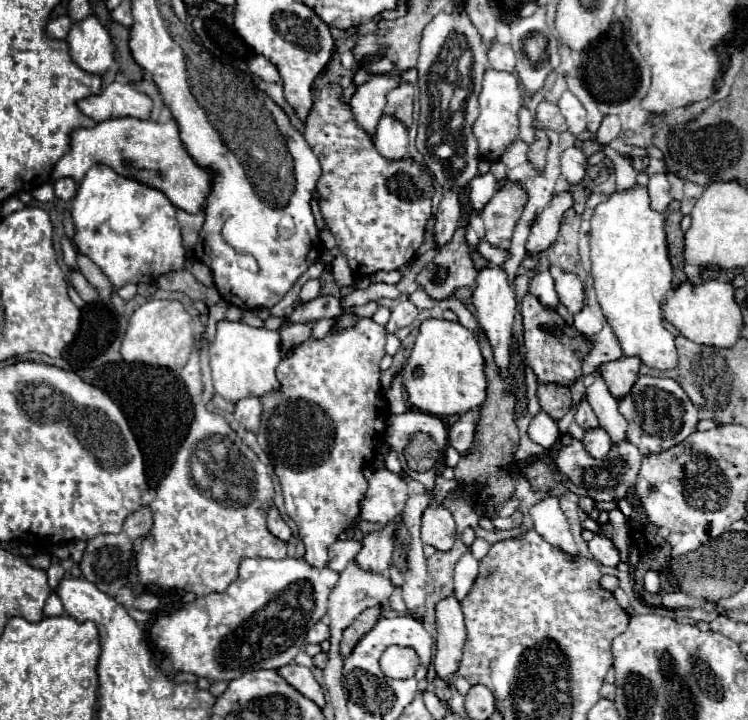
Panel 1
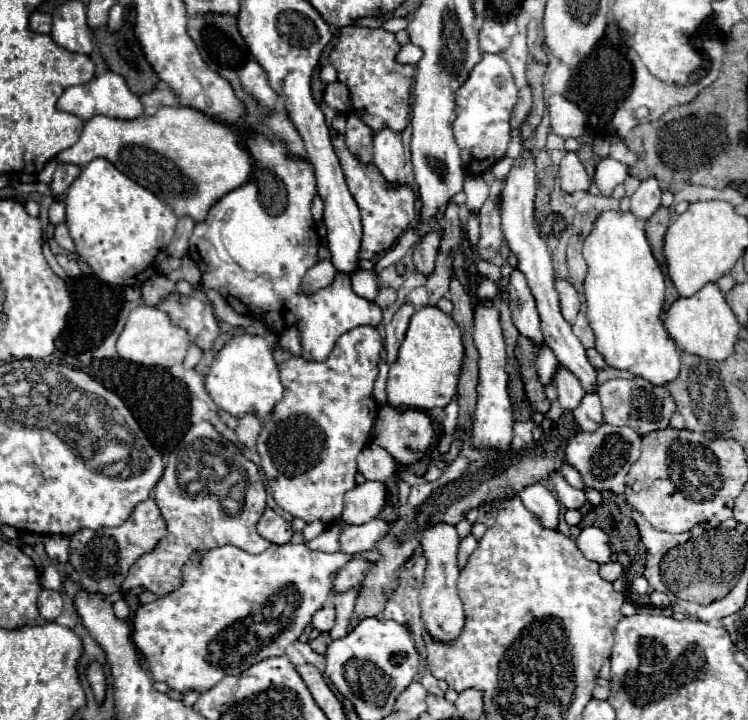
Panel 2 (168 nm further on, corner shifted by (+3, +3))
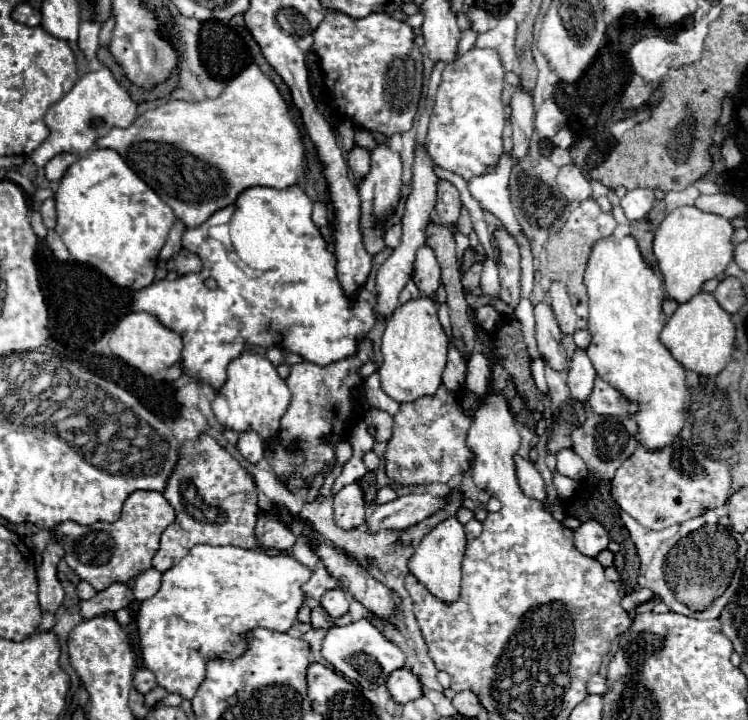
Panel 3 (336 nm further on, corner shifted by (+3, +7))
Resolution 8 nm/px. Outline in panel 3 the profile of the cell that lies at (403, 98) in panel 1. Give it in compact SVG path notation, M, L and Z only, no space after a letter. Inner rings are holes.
M327 11L313 31L323 83L331 91L333 107L353 125L383 133L405 133L413 125L423 87L423 53L415 45L413 29L387 13L353 19L343 11Z

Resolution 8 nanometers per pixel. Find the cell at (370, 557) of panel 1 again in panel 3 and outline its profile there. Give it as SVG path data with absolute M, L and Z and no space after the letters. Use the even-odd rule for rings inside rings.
M317 565L315 571L313 571L313 575L311 575L311 579L301 585L301 591L303 591L303 595L305 595L307 601L309 601L309 599L311 599L311 601L319 601L321 595L323 595L327 589L337 589L337 587L339 587L339 581L335 581L335 579L327 573L327 569L325 569L323 565Z

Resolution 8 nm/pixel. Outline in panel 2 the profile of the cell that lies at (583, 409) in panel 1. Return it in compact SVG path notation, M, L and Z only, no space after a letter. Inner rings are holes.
M563 369L557 375L557 399L561 407L565 411L575 411L581 405L583 397L585 393L583 393L583 387L579 385L579 379L571 371Z

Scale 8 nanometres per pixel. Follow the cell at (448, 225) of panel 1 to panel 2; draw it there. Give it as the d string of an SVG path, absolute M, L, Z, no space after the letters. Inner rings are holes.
M435 229L435 231L429 231L427 235L423 235L421 241L417 243L413 261L415 261L415 267L421 273L431 273L433 271L435 257L437 257L437 251L439 251L439 245L441 245L441 237L443 237L443 231Z

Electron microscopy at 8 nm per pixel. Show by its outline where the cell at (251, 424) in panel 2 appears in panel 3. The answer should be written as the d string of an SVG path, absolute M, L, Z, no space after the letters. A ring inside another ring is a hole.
M247 431L239 435L237 449L249 463L259 463L265 457L265 443L259 439L255 431Z

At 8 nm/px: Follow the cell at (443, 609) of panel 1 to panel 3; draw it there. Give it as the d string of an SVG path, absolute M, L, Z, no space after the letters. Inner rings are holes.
M449 517L435 525L417 545L413 557L409 559L409 571L435 593L435 597L443 601L455 601L459 597L459 583L461 583L461 561L465 555L465 531L457 517Z

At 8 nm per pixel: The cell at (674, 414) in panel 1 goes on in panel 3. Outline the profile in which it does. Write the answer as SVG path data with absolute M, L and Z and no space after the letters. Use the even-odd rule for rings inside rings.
M601 377L595 379L587 405L597 415L631 415L631 413L635 413L635 405L627 405L627 401L623 401L623 397L619 397L619 391L613 389Z

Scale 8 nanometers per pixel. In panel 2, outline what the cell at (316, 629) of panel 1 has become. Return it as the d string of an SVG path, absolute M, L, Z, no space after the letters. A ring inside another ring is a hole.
M325 605L323 609L319 609L313 619L311 619L311 625L313 629L317 629L319 633L325 633L333 627L333 621L335 621L335 609L331 605Z

